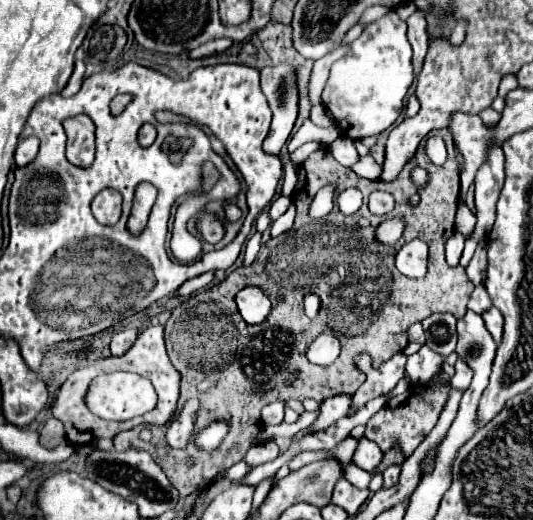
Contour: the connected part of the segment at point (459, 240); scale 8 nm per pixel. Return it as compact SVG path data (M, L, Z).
M453 235L453 237L447 241L447 263L449 263L451 267L455 267L455 265L459 263L463 245L465 245L465 237L463 237L463 235Z

